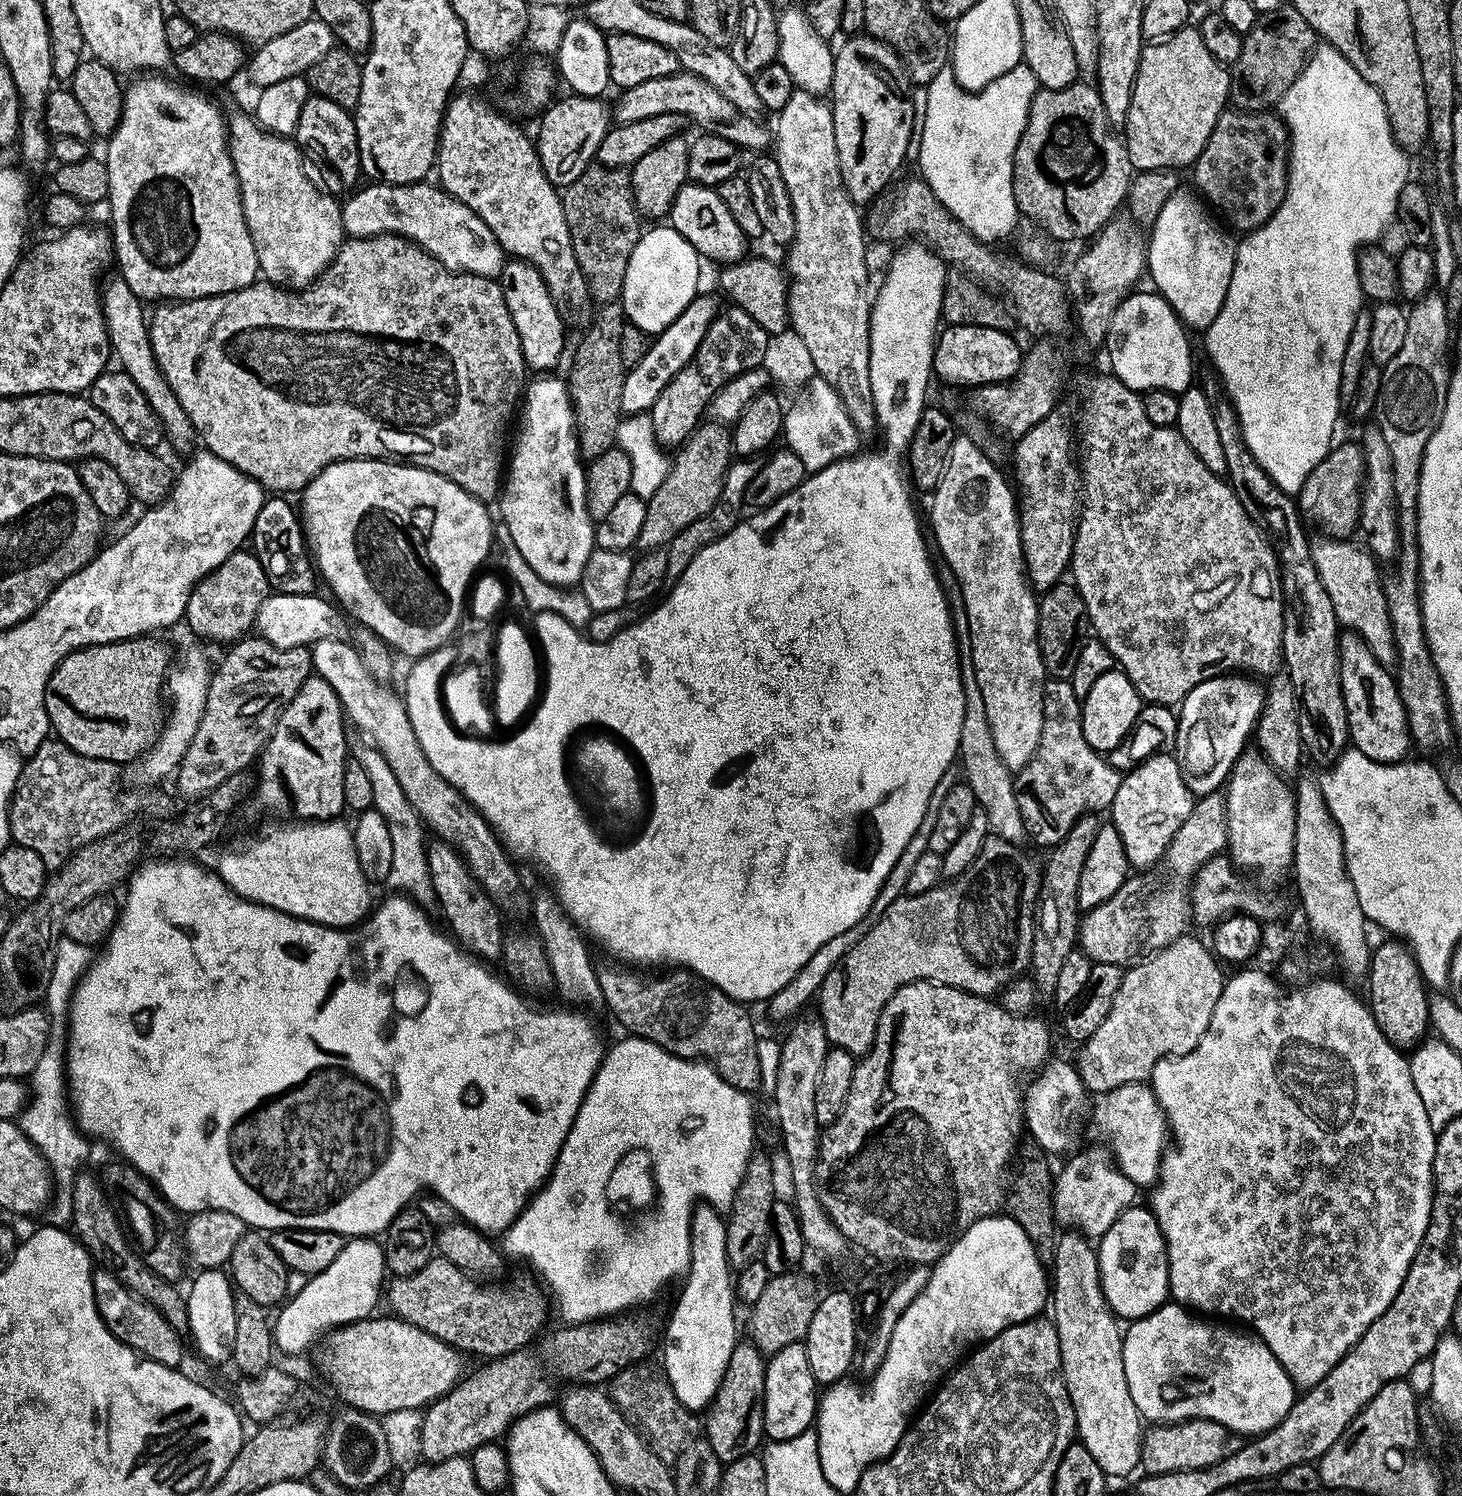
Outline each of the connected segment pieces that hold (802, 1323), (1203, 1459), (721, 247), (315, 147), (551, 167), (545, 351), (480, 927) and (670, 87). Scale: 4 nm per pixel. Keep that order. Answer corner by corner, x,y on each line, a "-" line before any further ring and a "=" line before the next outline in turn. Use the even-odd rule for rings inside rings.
789,1270
773,1275
766,1282
766,1290
762,1290
762,1294
758,1294
751,1305
748,1332
752,1335
749,1336
751,1343
755,1344
759,1352
771,1354
791,1344
801,1343
810,1328
810,1318
814,1318
818,1299
816,1280
807,1274
795,1276
794,1272
=
1210,1419
1186,1420
1177,1424
1152,1424
1145,1429
1142,1436
1141,1467
1151,1476
1205,1468
1237,1453
1243,1443
1243,1437
1239,1433
=
691,182
683,184
672,203
670,213
670,226
690,246
694,246
696,253
705,261
717,260
717,265
727,266
745,259
749,241
742,234
738,222
734,222
730,210
722,203
722,198
716,193
715,188
707,188
701,184
=
309,95
302,106
302,114
298,114
294,143
300,149
300,155
310,165
323,191
329,194
348,194
357,187
356,179
361,179
362,173
356,122
349,109
338,106
338,102
330,102
330,98
=
567,94
559,100
553,99
551,103
543,109
544,117
540,120
540,129
534,132
534,143
536,153
540,159
542,170
546,174
546,178
552,183
557,190
569,188
574,182
578,182
578,178
582,178
582,174
586,169
591,168
595,158
598,146
602,142
602,138
608,133
610,127
610,108
603,104
604,100
594,96
579,96
575,94
=
515,258
504,265
498,279
502,294
506,298
506,310
514,318
514,330
518,330
518,342
522,342
524,363
536,374
548,374
560,364
564,356
564,320
556,299
550,294
542,274
532,264
=
433,843
428,850
428,865
432,875
432,886
435,897
439,900
448,918
447,927
451,935
473,956
479,956
485,962
499,961
504,955
504,938
506,927
502,917
502,909
486,894
486,890
478,882
464,857
449,844
=
686,71
675,72
666,78
652,78
646,82
638,82
632,88
623,89
614,104
614,120
616,124
626,122
642,122
642,118
654,118
657,114
674,114
683,116
685,121
700,127
704,134
721,136
735,144
741,150
753,148
756,154
763,153
770,144
770,128
759,124
755,115
741,112
732,102
726,102
722,94
706,80
702,80

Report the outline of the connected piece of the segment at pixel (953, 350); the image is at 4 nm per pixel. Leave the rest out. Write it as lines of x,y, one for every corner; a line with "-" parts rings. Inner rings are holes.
948,324
936,341
932,371
948,384
979,386
1007,382
1022,367
1022,352
1016,349
1016,340
1010,335
1002,329
987,329
986,326

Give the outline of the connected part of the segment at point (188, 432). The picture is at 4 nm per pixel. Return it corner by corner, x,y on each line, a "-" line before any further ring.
113,278
108,285
103,285
102,307
104,321
108,327
108,342
115,359
116,356
120,359
119,367
130,378
134,378
138,390
142,390
142,394
146,394
146,402
150,402
150,406
158,414
170,443
179,452
186,452
192,438
195,439
196,431
190,422
189,415
178,402
174,390
170,390
162,370
154,358
154,350
148,337
149,321
146,319
146,312
144,316
145,305
140,297
134,294
134,290
130,290
130,286
126,286
124,280

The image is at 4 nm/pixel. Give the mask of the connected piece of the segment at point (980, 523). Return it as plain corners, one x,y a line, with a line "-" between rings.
960,434
957,435
956,441
954,442
954,446
950,452
950,458
948,459
948,465
946,466
946,470
942,474
942,478
938,482
938,486
936,488
931,489
930,496
932,496
932,505
928,508
928,516
932,519
932,532
930,528
930,534
936,538
936,544
934,540
934,548
935,551
938,553
940,551
939,559
950,566
950,570
954,570
954,578
958,578
958,586
962,590
962,602
966,606
966,622
970,626
970,654
974,658
974,674
978,678
978,686
982,689
982,703
986,706
986,718
990,718
990,734
994,734
994,747
998,749
998,754
1002,758
1002,762
1006,762
1006,766
1013,770
1019,770
1026,766
1026,762
1030,762
1030,758
1034,758
1034,750
1038,750
1038,738
1042,738
1042,718
1044,717
1044,694
1046,691
1046,683
1044,684
1044,672
1046,672
1046,665
1043,660
1043,654
1040,653
1039,648
1039,636
1038,636
1038,622
1039,622
1039,606
1038,606
1038,596
1037,593
1032,593
1032,588
1028,585
1028,580
1030,581
1029,573
1026,571
1026,565
1024,562
1024,554
1023,554
1023,542
1022,538
1020,537
1020,513
1018,511
1018,496
1017,493
1014,491
1013,485
1010,483
1008,485
1008,480
1006,477
1000,473
1000,464
997,461
992,460
987,451
983,447
980,448
976,444
977,441
973,439
971,435
968,434

